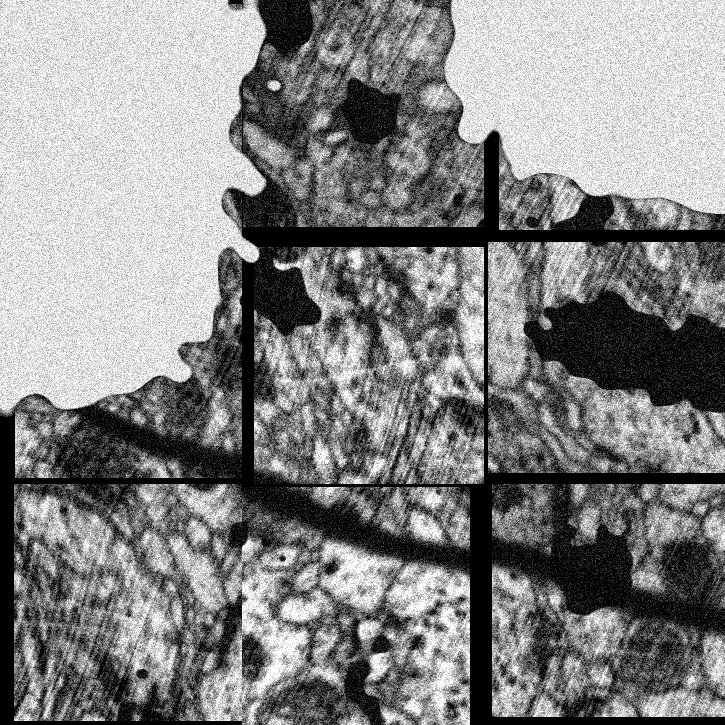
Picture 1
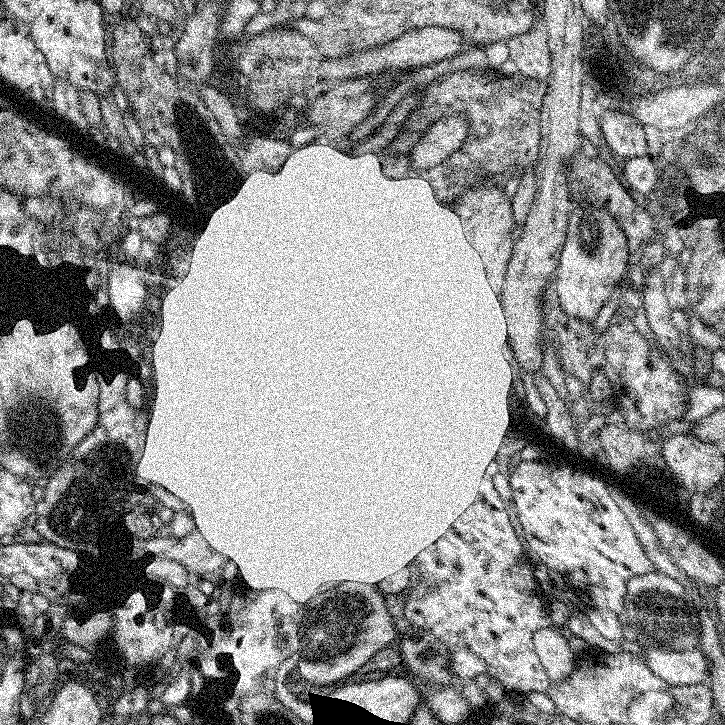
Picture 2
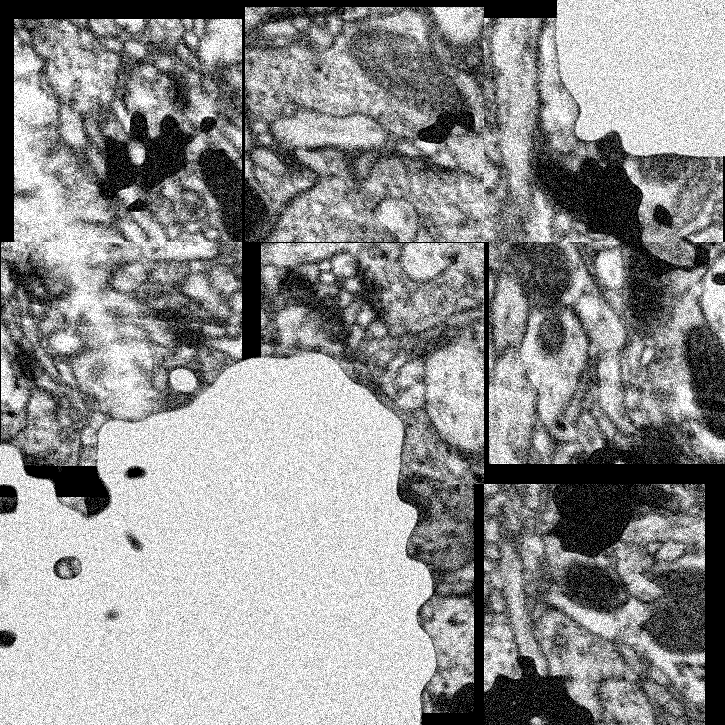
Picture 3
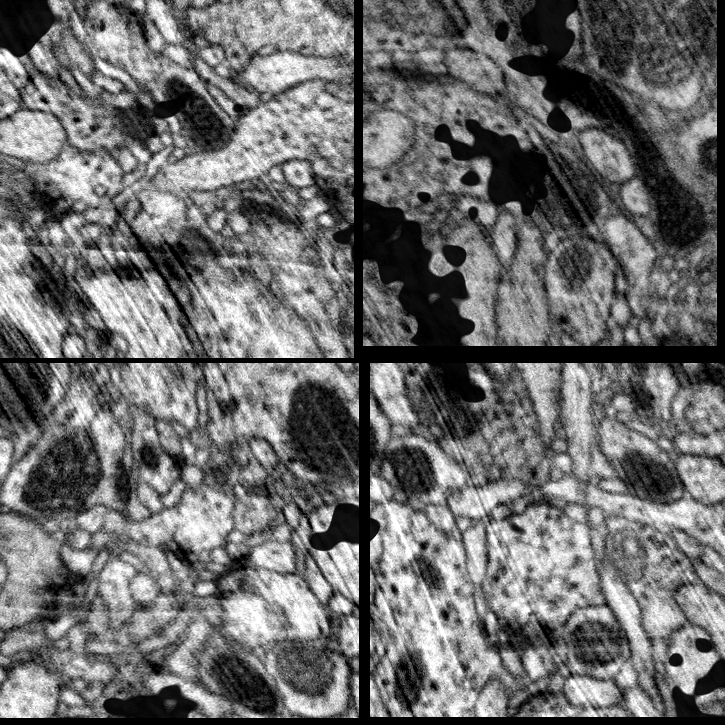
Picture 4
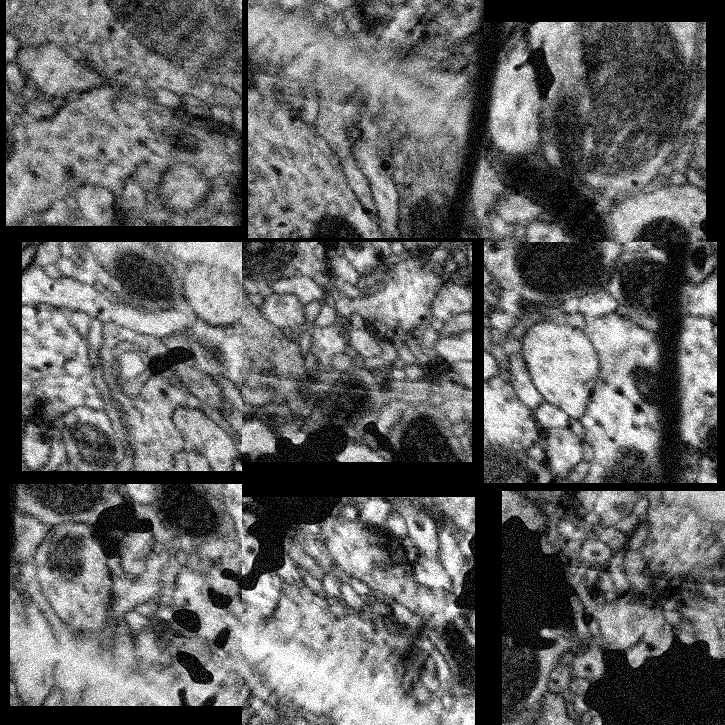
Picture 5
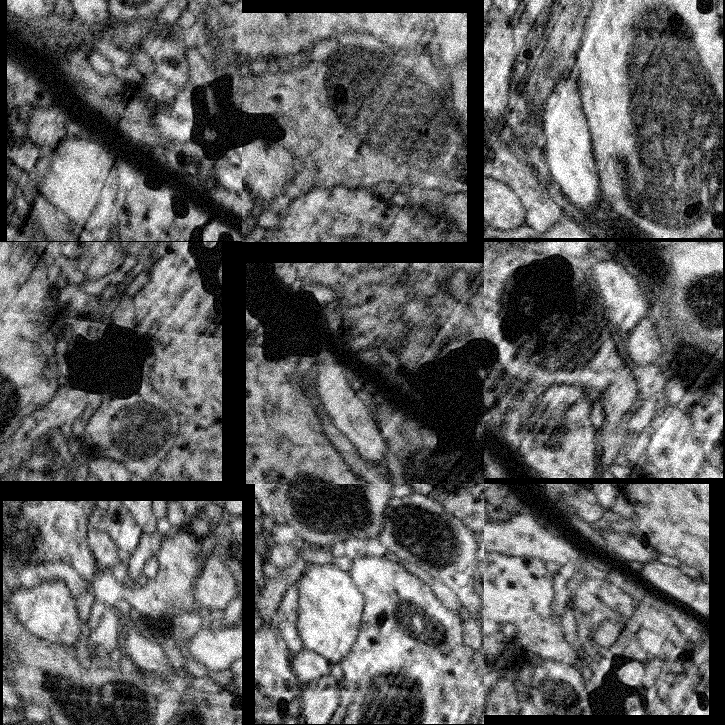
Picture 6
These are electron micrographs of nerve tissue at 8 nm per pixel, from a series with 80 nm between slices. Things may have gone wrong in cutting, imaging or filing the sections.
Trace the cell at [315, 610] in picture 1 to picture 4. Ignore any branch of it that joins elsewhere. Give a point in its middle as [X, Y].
[277, 557]

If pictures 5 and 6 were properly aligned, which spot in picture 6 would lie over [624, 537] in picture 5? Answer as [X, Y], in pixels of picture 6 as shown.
[120, 288]

